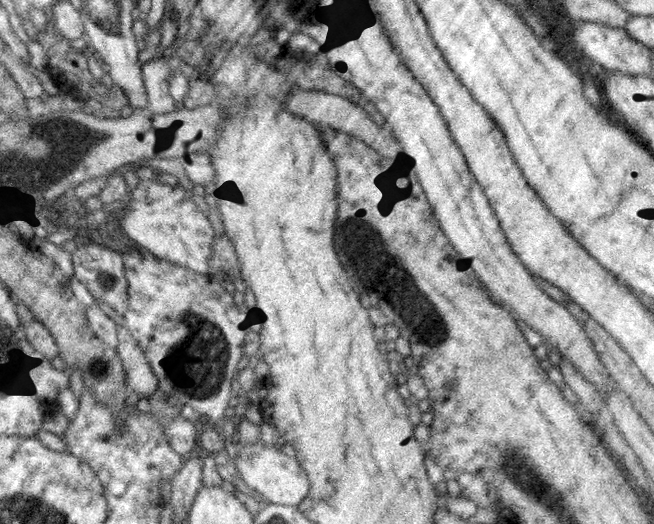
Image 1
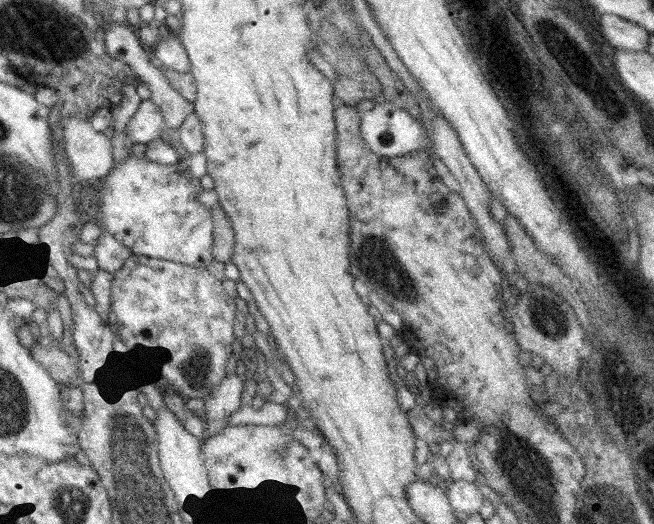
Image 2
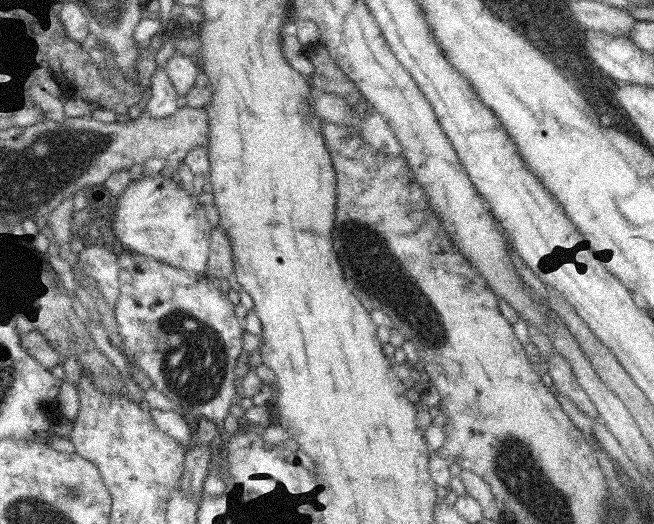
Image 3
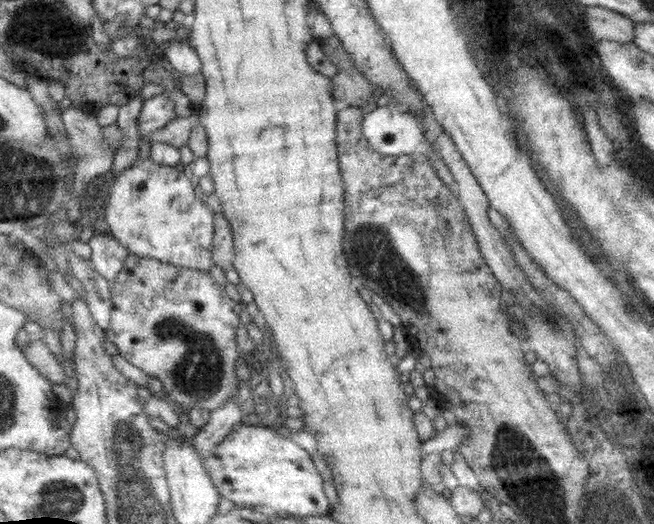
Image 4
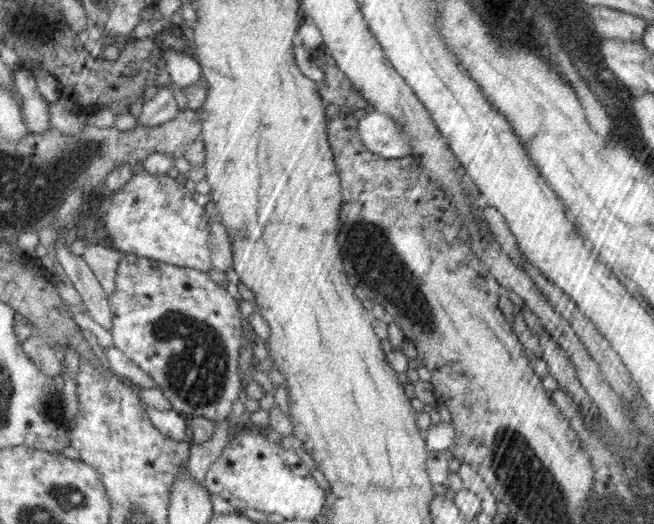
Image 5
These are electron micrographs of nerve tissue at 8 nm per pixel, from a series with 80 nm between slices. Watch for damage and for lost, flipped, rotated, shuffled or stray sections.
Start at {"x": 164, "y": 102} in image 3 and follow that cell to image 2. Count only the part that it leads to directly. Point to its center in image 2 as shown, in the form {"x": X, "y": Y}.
{"x": 148, "y": 123}

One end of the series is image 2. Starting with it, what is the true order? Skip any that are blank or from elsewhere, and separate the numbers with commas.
2, 4, 5, 3, 1

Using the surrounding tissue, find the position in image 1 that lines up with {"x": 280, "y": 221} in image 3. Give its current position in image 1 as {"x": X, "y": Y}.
{"x": 286, "y": 222}

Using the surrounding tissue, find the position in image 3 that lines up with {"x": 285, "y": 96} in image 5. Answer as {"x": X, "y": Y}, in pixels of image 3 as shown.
{"x": 283, "y": 92}

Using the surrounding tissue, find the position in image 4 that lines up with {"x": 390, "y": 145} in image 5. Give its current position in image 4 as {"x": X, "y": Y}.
{"x": 393, "y": 142}

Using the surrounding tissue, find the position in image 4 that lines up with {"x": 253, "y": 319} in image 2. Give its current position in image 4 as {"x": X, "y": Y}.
{"x": 256, "y": 320}

